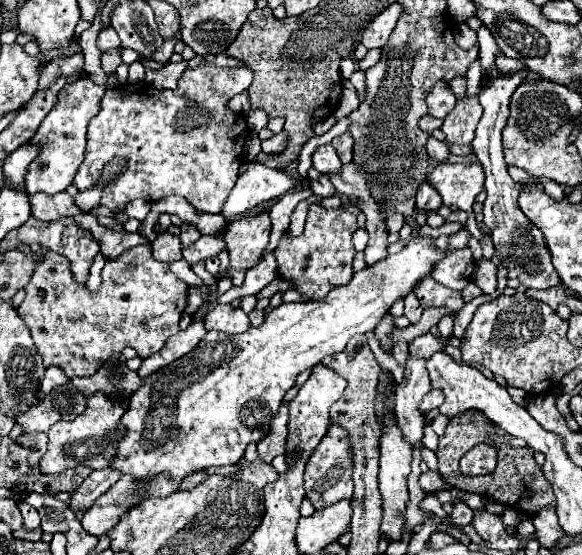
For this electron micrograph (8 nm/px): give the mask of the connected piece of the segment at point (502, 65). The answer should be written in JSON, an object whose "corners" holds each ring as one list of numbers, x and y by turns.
{"corners":[[499,55,499,59,497,59,497,67,499,67,501,73,513,73,513,71,521,69,523,65,521,65,519,61,515,61,515,59,509,59,509,57,505,57,505,55]]}

